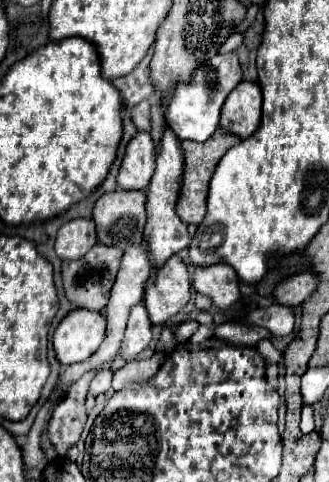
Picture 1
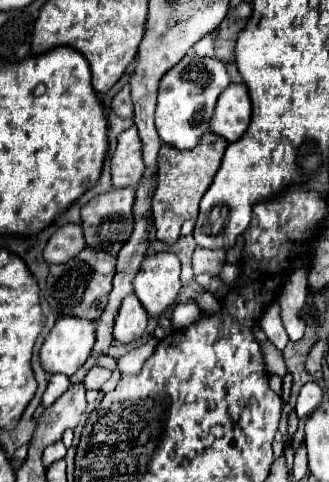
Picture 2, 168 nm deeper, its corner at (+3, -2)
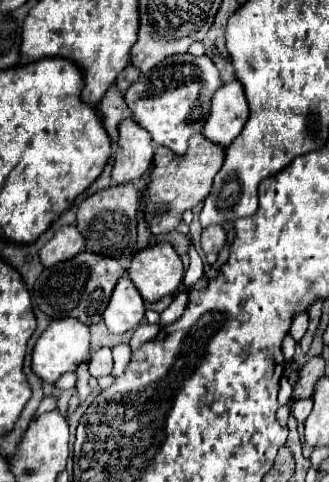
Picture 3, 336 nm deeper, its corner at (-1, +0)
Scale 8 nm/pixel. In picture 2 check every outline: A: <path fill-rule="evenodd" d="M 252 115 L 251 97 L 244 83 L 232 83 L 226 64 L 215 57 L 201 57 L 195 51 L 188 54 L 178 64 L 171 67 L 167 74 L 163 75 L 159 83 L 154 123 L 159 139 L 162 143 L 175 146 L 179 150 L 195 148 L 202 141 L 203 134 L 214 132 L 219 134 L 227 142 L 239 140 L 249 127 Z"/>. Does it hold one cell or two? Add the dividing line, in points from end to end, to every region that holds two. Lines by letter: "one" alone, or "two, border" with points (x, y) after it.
A: two, border (231, 82), (218, 96), (214, 105), (209, 121), (210, 130)

